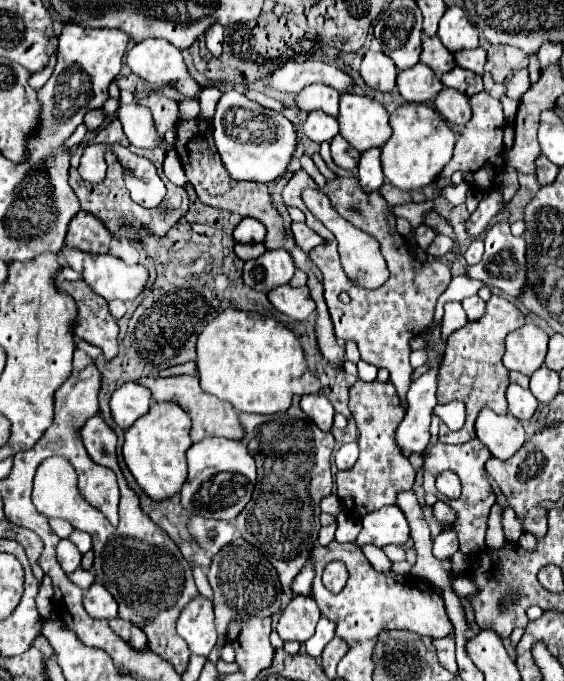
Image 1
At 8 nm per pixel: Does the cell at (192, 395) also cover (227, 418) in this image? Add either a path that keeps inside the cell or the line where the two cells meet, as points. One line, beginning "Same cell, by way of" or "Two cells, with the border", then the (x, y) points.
Same cell, by way of (206, 413)

